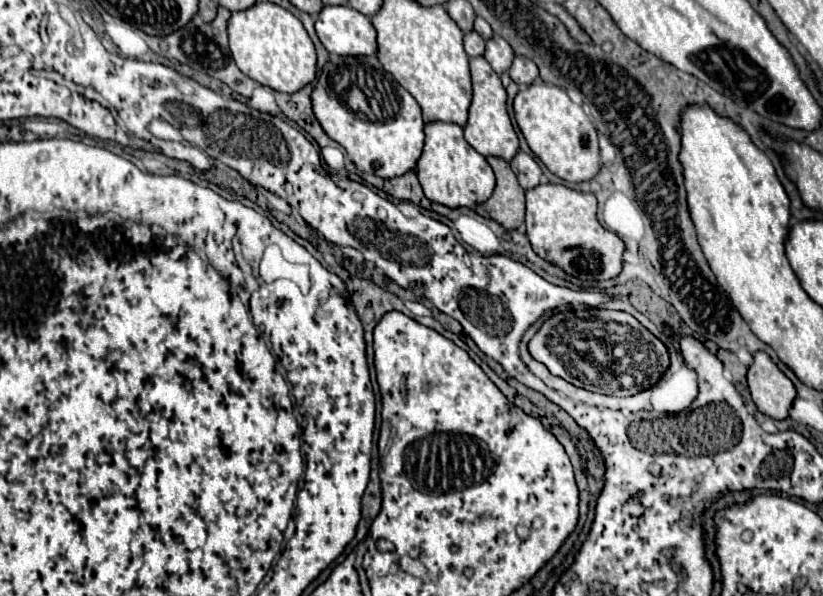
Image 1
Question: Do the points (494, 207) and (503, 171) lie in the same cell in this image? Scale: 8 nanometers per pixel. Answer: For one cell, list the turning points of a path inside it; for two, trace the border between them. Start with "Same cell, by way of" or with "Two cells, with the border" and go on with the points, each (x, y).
Same cell, by way of (501, 189)

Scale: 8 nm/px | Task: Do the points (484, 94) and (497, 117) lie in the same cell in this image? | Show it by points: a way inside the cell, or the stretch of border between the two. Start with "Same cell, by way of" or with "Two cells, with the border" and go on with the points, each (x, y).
Same cell, by way of (496, 103)

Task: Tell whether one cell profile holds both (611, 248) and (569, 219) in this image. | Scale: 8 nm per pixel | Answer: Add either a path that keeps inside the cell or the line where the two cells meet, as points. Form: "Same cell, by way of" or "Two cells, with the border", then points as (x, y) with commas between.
Same cell, by way of (587, 237)

